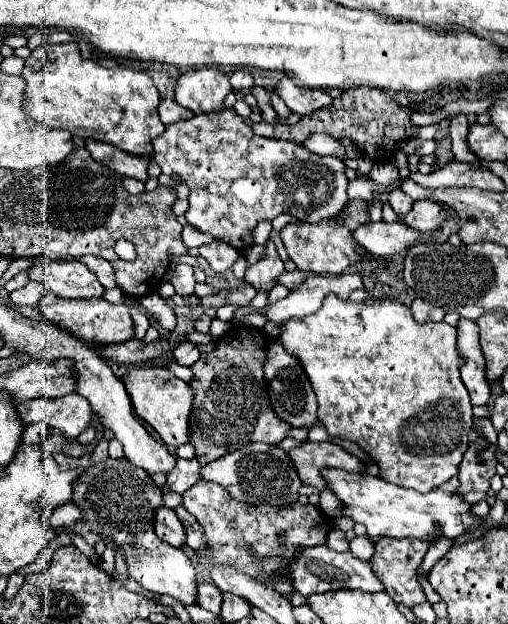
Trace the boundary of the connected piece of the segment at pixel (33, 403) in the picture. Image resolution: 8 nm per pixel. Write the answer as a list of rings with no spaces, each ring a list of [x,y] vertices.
[[[80,394],[56,400],[44,400],[44,398],[26,400],[24,404],[16,404],[16,410],[26,426],[42,422],[50,428],[58,428],[70,440],[74,440],[82,430],[90,426],[94,414],[90,402]]]

